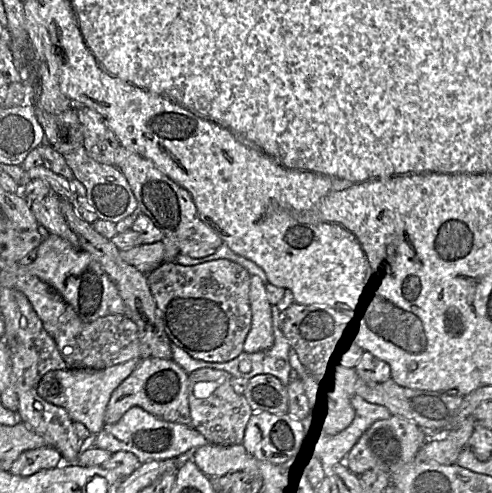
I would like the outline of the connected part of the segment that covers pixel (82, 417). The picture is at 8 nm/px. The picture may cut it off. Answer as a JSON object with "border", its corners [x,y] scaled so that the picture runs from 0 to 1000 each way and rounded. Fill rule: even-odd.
{"border":[[[266,728],[205,751],[100,753],[85,765],[75,793],[83,807],[130,828],[150,856],[167,858],[187,882],[195,882],[215,860],[213,834],[228,797],[266,759],[280,734],[283,728]]]}

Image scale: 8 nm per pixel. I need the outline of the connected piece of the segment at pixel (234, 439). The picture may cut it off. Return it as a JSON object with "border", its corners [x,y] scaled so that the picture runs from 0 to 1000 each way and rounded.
{"border":[[[423,744],[382,757],[380,811],[386,864],[427,899],[490,899],[496,854],[510,830],[496,803],[472,789],[467,767],[470,761],[459,753]]]}

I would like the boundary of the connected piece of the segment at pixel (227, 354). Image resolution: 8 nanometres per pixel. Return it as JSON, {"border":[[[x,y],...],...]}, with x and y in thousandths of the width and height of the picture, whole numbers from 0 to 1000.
{"border":[[[437,525],[374,540],[331,531],[299,558],[317,615],[317,647],[341,690],[390,726],[461,734],[494,714],[510,655],[506,572],[510,558],[486,535]]]}

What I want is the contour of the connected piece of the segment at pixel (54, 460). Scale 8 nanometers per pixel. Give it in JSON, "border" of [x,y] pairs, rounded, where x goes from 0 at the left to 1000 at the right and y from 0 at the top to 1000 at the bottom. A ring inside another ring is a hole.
{"border":[[[106,905],[53,913],[22,943],[18,957],[59,966],[75,955],[114,947],[130,939],[122,917]]]}

